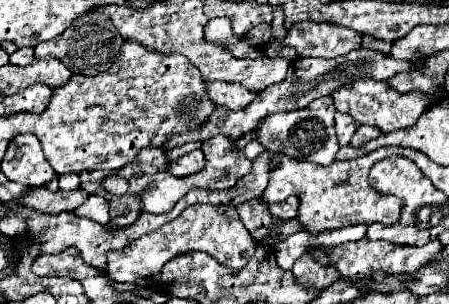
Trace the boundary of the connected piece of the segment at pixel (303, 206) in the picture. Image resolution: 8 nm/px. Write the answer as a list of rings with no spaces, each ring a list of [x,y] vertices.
[[[376,149],[360,159],[352,161],[334,161],[328,167],[320,167],[314,163],[304,163],[290,159],[286,155],[276,155],[276,171],[272,171],[272,179],[262,195],[266,203],[276,203],[282,199],[288,199],[290,195],[296,195],[300,199],[298,205],[298,221],[304,229],[308,229],[312,235],[318,235],[322,231],[332,231],[348,225],[358,225],[358,223],[382,223],[382,225],[392,225],[398,223],[400,213],[402,213],[402,199],[398,197],[388,197],[382,193],[376,193],[370,183],[368,183],[368,171],[370,167],[384,159],[388,155],[388,149]]]

